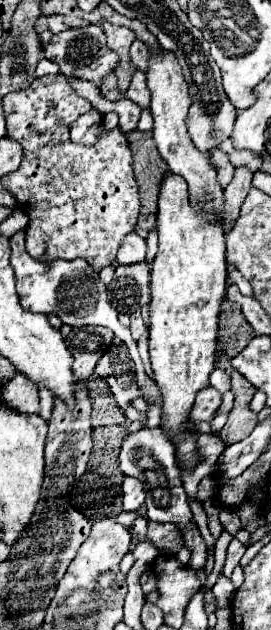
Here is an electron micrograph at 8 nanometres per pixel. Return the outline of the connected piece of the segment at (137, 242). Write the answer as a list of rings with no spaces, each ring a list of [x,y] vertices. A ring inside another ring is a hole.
[[[136,232],[128,234],[118,248],[118,264],[136,264],[146,260],[146,242]]]

